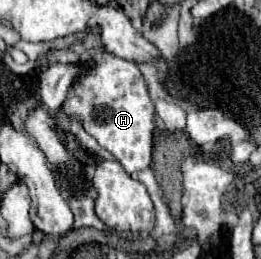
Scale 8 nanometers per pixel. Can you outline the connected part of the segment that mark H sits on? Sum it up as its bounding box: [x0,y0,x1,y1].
[39,31,155,173]

